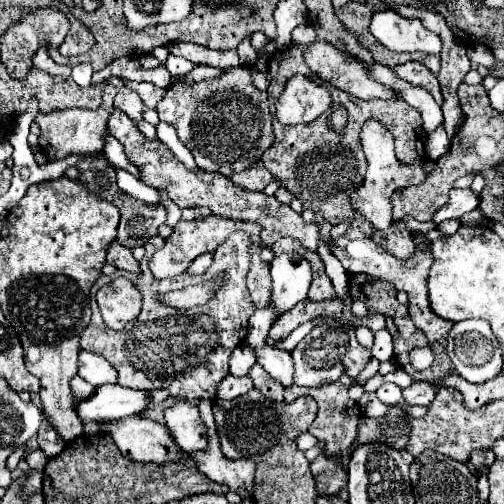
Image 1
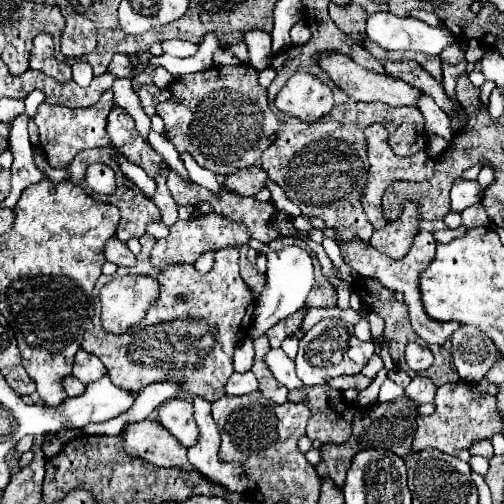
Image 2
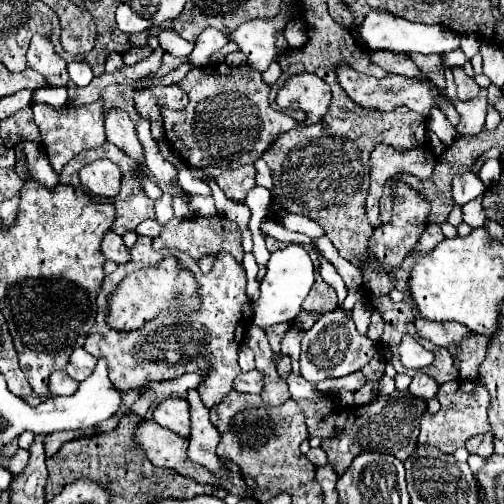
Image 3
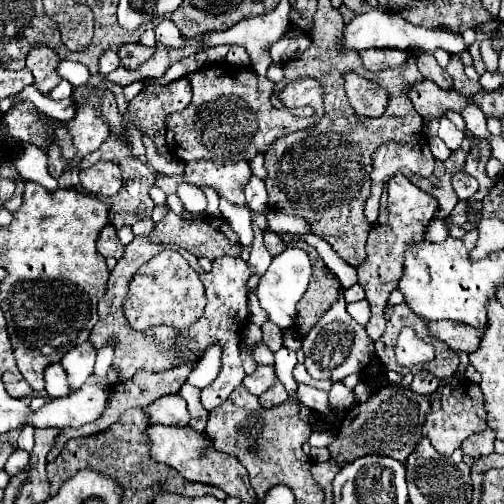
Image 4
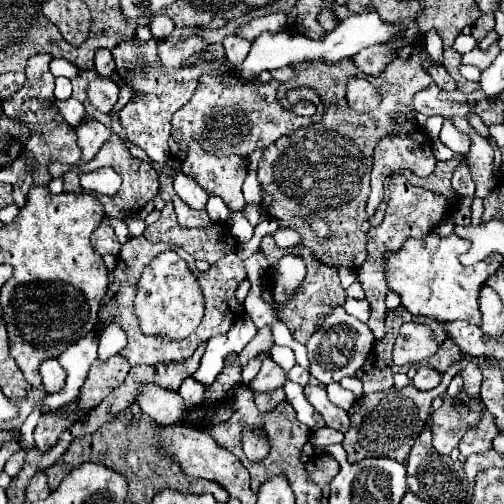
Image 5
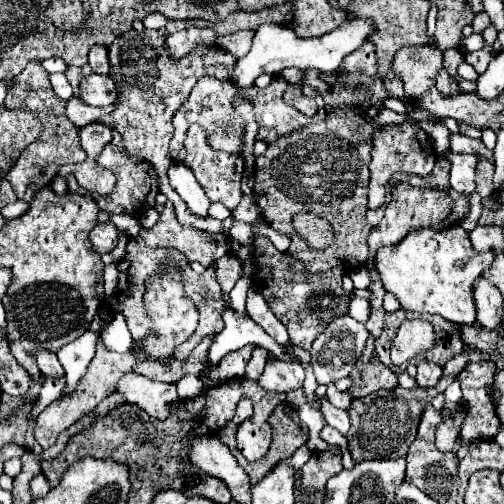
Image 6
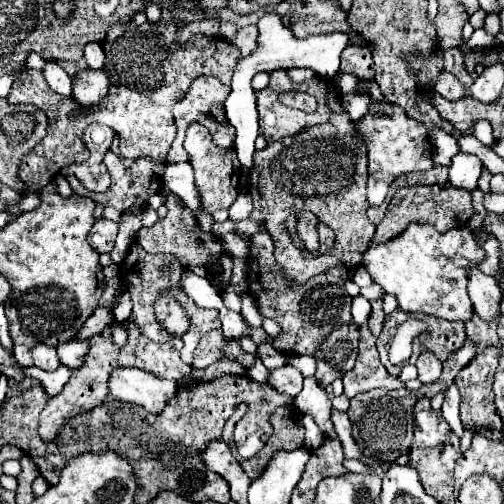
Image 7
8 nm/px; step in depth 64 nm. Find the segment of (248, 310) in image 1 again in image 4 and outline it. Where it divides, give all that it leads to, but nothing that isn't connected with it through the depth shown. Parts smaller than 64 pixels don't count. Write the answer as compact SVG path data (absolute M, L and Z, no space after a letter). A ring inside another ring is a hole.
M135 236L134 240L126 246L124 258L116 264L116 268L110 272L110 280L106 286L106 294L104 298L98 302L98 324L92 328L90 332L90 344L98 350L104 344L114 344L114 362L112 368L118 372L118 382L124 384L128 380L132 380L132 376L136 374L134 370L144 370L144 372L166 372L170 368L176 368L184 362L196 362L202 358L204 350L212 344L220 344L222 346L222 368L218 378L202 390L202 404L206 410L212 410L216 406L220 406L234 388L240 386L242 378L244 378L244 368L242 368L242 360L240 360L240 332L244 330L244 326L248 324L248 290L246 290L246 282L250 278L250 270L246 268L242 258L232 258L232 256L220 256L214 260L212 270L210 272L202 272L198 266L198 260L192 254L182 250L174 245L154 244L149 238L143 236ZM164 248L171 248L180 252L180 254L188 260L198 274L200 280L206 288L206 308L204 308L204 316L200 320L196 320L196 324L192 324L192 328L186 328L184 332L176 332L174 328L148 328L142 332L132 330L122 314L122 300L128 288L128 280L134 276L136 268L140 268L142 264L146 264L152 256L156 256L158 252L162 252Z

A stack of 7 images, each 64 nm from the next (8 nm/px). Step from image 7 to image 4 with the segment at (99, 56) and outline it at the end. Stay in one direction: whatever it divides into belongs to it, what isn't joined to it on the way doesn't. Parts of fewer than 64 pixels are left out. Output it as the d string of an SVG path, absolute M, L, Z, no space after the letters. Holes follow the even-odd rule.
M104 52L100 58L100 74L110 74L120 66L120 58L116 52Z

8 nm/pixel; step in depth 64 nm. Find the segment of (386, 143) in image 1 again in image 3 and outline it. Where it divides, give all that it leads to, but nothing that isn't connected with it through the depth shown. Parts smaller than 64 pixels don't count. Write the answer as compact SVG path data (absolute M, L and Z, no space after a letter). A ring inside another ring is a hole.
M383 143L375 146L370 154L370 188L366 198L366 216L374 228L382 226L378 216L378 200L382 196L382 188L388 182L388 178L400 176L400 174L412 174L416 178L430 178L436 164L436 156L428 146L422 146L418 150L406 150L398 152Z

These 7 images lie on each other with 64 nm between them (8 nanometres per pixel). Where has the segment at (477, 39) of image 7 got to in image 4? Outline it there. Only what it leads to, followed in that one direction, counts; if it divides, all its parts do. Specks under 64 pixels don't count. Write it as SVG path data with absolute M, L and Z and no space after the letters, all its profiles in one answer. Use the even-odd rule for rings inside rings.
M374 8L370 12L364 12L356 16L350 24L344 28L344 48L396 48L396 50L408 50L408 52L434 52L436 48L442 48L450 54L458 54L466 50L466 44L460 34L452 34L444 28L424 28L424 26L414 26L406 22L402 16L390 16L388 12Z

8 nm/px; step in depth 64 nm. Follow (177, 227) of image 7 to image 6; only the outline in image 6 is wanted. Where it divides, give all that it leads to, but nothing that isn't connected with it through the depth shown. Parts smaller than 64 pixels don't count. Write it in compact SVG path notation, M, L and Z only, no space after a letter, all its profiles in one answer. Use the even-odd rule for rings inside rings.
M170 200L164 204L158 222L148 230L142 228L140 236L152 248L156 246L178 248L182 254L186 254L190 262L200 262L204 266L214 264L218 256L228 254L230 249L226 234L210 234L210 232L196 230L192 226L182 226L176 220L174 206Z

